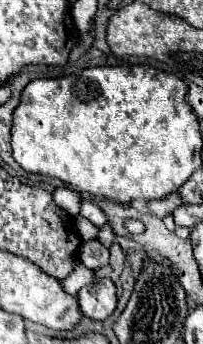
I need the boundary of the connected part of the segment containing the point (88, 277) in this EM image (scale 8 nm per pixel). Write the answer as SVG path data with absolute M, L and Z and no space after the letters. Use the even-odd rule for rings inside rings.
M79 263L79 265L75 267L75 271L73 271L67 279L63 279L61 283L65 285L65 291L77 295L79 289L85 287L85 285L91 285L91 281L95 281L95 271L87 269L83 263Z

